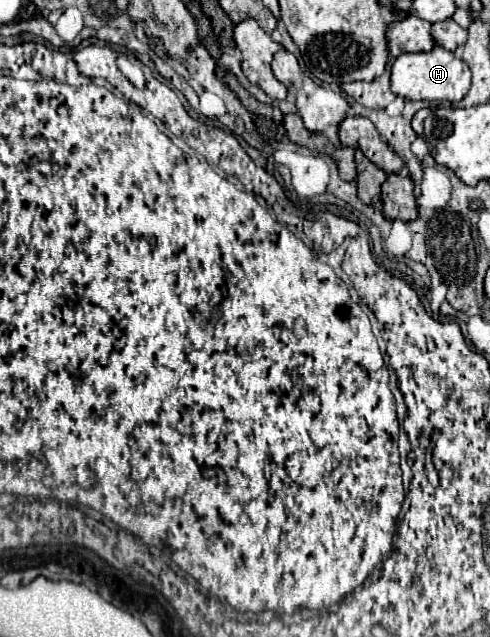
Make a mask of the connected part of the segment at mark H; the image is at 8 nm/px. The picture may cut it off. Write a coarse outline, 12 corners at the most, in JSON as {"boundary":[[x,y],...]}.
{"boundary":[[435,45],[403,53],[391,91],[409,101],[461,101],[463,59]]}

